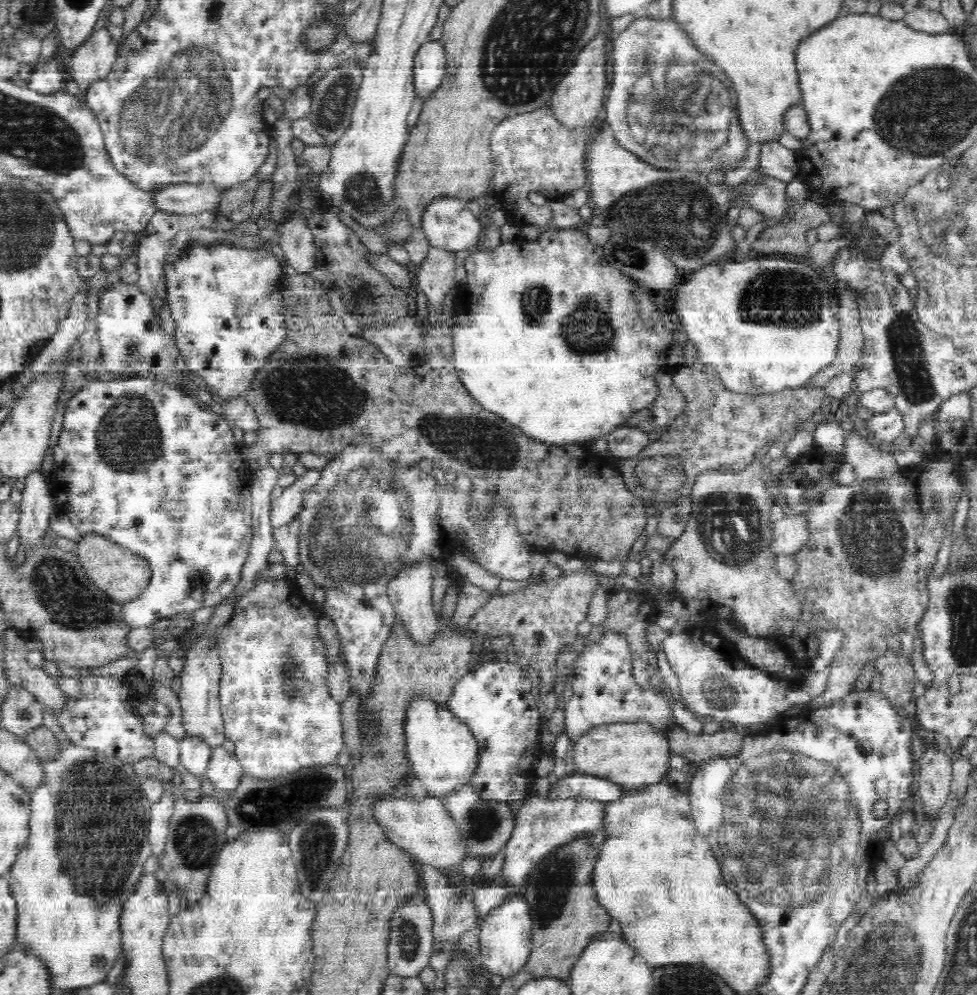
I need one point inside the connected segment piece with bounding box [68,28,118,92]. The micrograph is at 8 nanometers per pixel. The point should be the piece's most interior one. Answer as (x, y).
(92, 58)

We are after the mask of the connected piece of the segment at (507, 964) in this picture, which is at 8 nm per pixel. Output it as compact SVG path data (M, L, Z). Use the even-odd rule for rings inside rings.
M521 894L508 897L500 906L481 918L477 931L479 933L480 962L489 975L498 974L504 979L509 979L511 976L518 974L528 962L533 949L533 921L531 920L528 903Z

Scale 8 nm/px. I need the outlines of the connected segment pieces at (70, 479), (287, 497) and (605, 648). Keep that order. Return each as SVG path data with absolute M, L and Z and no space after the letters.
M136 377L102 382L94 380L82 386L67 400L63 416L63 425L58 436L58 442L52 450L54 456L50 483L52 495L55 498L55 508L64 513L72 524L83 534L97 534L110 537L114 542L125 546L128 550L143 556L151 570L151 580L138 598L124 604L126 619L131 626L144 626L158 618L175 615L182 610L196 610L210 604L220 602L224 596L237 590L242 578L243 568L250 556L253 539L253 504L251 497L251 482L253 470L248 467L242 453L234 441L232 426L226 423L222 415L218 415L204 405L195 396L184 394L178 389L150 377Z
M306 469L296 481L283 488L282 494L271 502L271 523L273 526L282 526L284 522L294 519L300 512L306 493L319 483L321 472L318 469Z
M608 633L579 654L575 660L574 672L569 676L574 696L563 704L565 733L570 740L569 748L574 750L580 738L600 725L647 720L662 731L673 725L669 700L658 691L634 682L631 668L628 645L622 637L614 633Z

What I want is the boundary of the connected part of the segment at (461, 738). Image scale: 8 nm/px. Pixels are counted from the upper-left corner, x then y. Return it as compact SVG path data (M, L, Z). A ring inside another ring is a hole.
M428 700L416 701L407 716L405 739L413 776L424 784L428 795L445 801L466 789L475 777L480 760L479 742L468 725L447 708L442 709Z

